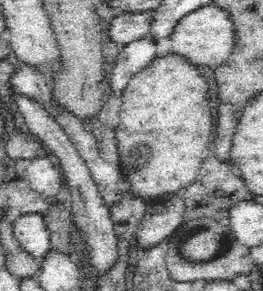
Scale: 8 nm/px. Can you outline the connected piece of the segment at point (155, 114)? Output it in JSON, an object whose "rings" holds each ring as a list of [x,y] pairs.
{"rings":[[[169,51],[165,56],[153,58],[143,70],[133,74],[122,92],[120,123],[116,124],[121,162],[119,172],[130,182],[130,193],[151,204],[142,216],[136,232],[138,246],[143,250],[165,240],[185,221],[186,204],[176,196],[176,192],[187,188],[199,176],[201,163],[211,155],[214,106],[211,106],[207,84],[202,68],[186,56]]]}

